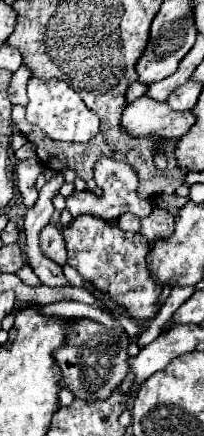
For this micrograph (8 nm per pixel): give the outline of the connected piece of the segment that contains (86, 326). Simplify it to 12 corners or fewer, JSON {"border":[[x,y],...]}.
{"border":[[83,319],[55,359],[83,401],[127,375],[129,337]]}

